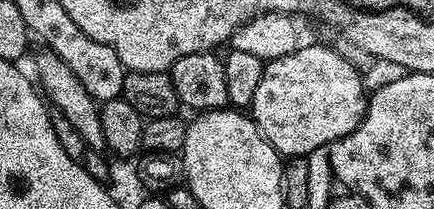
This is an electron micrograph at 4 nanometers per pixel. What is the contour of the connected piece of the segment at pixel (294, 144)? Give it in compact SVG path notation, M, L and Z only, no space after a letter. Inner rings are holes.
M311 44L308 48L296 47L294 52L264 63L261 82L257 86L257 94L253 94L249 115L263 131L263 137L279 151L280 157L308 157L322 144L345 138L359 127L359 123L363 121L363 115L367 113L368 99L359 69L354 68L347 61L342 51L334 52L331 48Z

